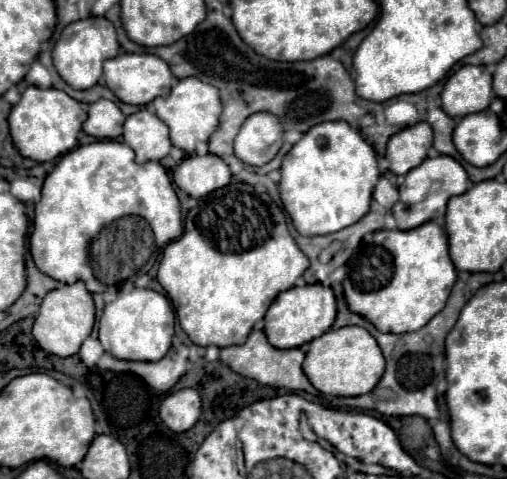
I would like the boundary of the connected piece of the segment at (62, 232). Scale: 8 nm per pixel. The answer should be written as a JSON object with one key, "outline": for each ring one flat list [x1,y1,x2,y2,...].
{"outline":[[94,141,68,151,46,177,42,199,36,203,30,253,36,267,62,283,84,281,90,293,106,291,88,263,88,243,100,229,124,215,140,215,154,231,156,245,166,247,182,235,180,201,166,169,156,163,134,163,132,149,120,141]]}

